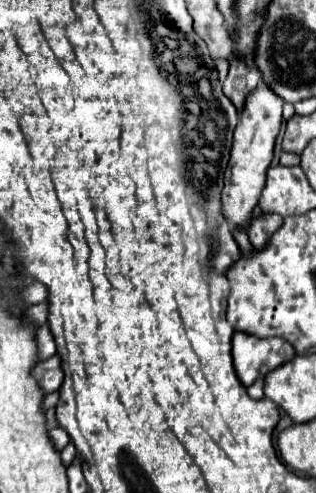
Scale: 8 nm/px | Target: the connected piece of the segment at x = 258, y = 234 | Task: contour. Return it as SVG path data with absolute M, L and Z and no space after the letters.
M265 213L263 217L253 217L249 225L249 241L253 243L253 247L263 249L265 241L269 241L269 237L281 227L281 221L283 221L281 215L271 213Z

